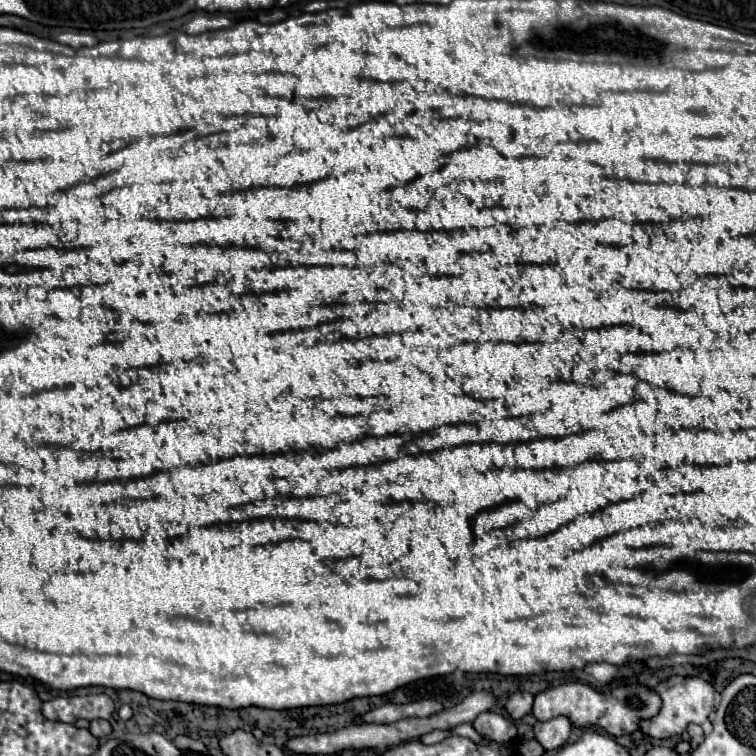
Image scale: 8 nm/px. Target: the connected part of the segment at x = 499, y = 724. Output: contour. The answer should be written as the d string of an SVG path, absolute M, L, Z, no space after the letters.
M483 712L475 718L473 722L473 728L489 738L489 740L495 740L495 742L509 742L513 738L517 738L517 726L511 718L507 716L501 716L497 712Z

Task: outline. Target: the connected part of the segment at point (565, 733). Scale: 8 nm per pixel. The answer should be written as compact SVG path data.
M557 716L557 718L551 718L547 722L535 722L533 730L535 730L537 742L545 750L551 752L551 750L561 748L567 742L567 738L571 734L571 722L565 716Z

